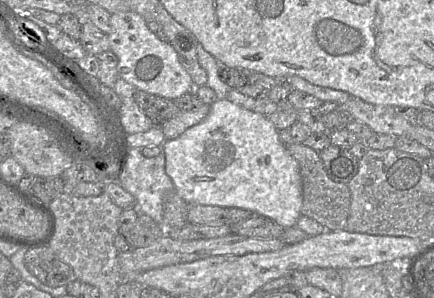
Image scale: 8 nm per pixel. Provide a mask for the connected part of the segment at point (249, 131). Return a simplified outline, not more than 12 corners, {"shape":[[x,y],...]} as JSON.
{"shape":[[229,100],[163,144],[189,205],[296,225],[298,161]]}

